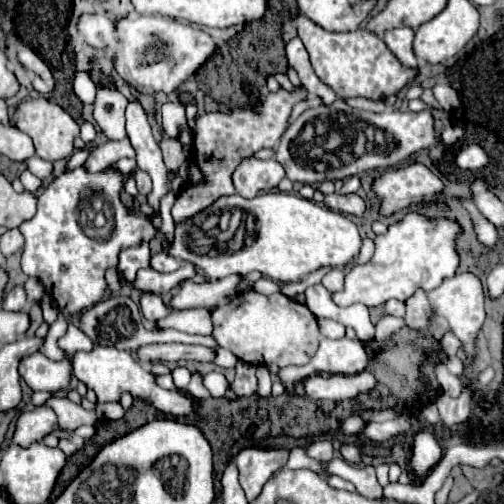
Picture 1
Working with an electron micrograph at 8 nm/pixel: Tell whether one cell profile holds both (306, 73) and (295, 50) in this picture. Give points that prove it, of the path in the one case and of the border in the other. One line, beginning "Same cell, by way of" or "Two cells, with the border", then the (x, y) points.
Same cell, by way of (299, 61)

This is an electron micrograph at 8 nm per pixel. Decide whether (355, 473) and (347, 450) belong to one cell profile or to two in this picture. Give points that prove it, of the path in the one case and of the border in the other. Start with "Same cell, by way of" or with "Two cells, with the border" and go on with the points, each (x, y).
Two cells, with the border (339, 456), (341, 458), (344, 458), (348, 463), (362, 464)

